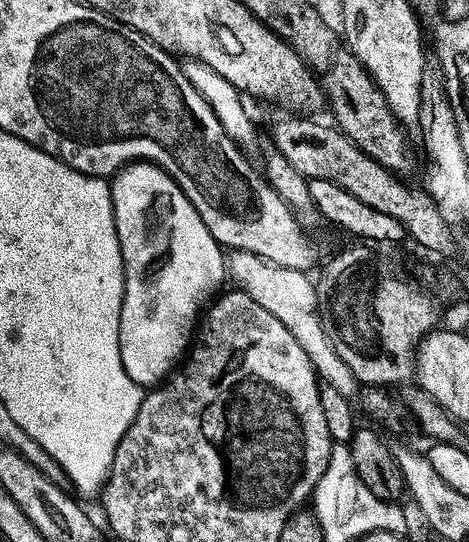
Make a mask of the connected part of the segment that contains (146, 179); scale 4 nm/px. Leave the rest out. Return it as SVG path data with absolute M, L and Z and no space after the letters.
M149 162L133 163L116 175L110 189L124 266L119 351L122 352L127 375L142 388L154 388L161 385L185 357L198 324L197 319L203 313L202 306L210 299L213 301L224 282L227 283L227 257L181 186L160 166Z

